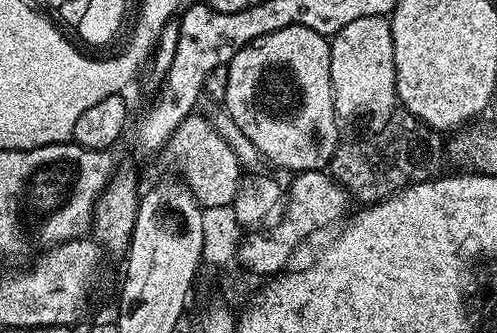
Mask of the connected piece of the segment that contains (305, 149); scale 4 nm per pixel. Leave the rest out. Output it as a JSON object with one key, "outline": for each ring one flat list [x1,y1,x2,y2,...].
{"outline":[[291,25,254,39,227,64,228,86,223,108,254,143,265,162,273,161,282,169,292,169,293,174,305,173,307,169,323,170,336,153,338,116,332,98,329,42,329,38,318,31,310,31,310,27]]}

